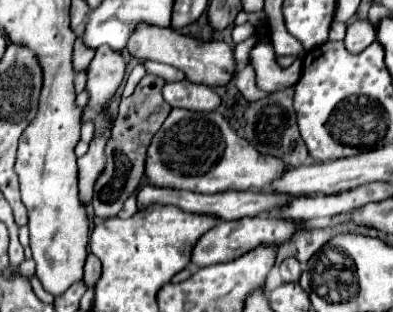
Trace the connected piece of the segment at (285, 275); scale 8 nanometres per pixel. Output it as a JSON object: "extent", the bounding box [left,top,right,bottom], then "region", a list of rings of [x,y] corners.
{"extent":[279,258,301,282],"region":[[[287,258],[281,262],[279,272],[281,272],[283,282],[297,282],[301,276],[301,264],[297,258]]]}

